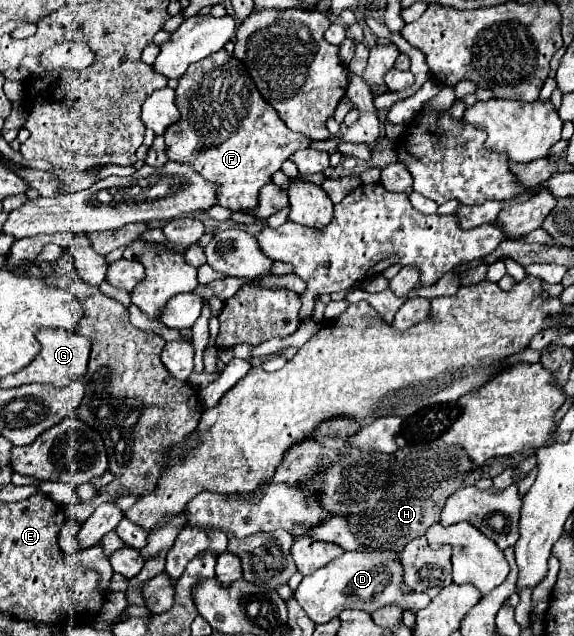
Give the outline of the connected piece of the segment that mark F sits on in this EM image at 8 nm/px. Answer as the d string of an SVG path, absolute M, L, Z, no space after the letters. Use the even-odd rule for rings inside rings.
M225 51L189 65L175 91L181 119L163 135L167 157L193 165L205 181L217 185L217 203L229 211L257 209L259 189L271 183L271 175L281 169L289 155L313 143L279 119L279 113L261 97L241 61Z

